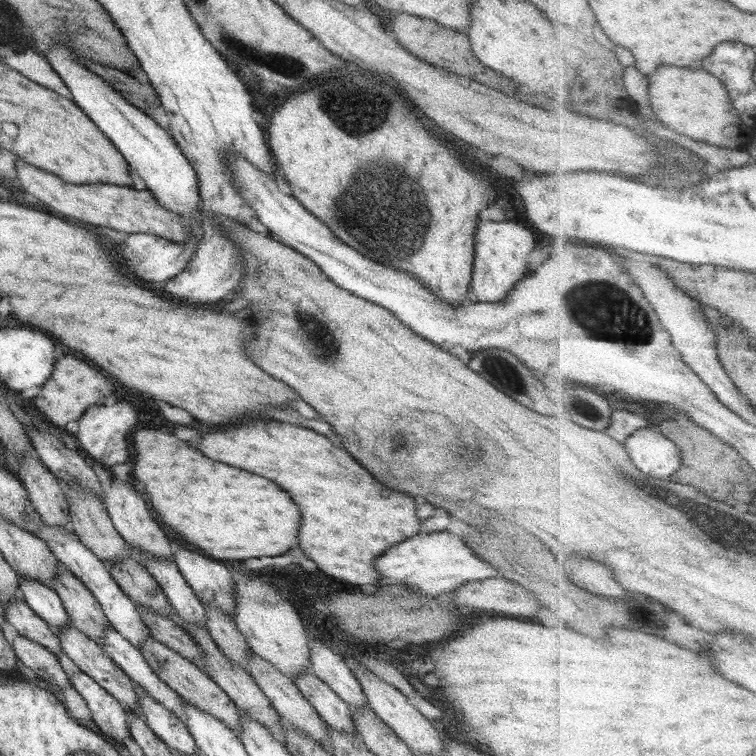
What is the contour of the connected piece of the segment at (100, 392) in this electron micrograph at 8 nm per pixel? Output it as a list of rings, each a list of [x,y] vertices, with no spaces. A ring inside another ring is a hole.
[[[66,354],[57,360],[48,382],[41,386],[37,398],[30,401],[33,407],[36,407],[46,418],[47,422],[62,427],[72,420],[82,418],[82,414],[91,406],[104,403],[105,398],[114,392],[114,382],[108,376],[104,376],[102,370],[96,370],[94,366],[84,362],[84,358],[80,358],[76,354]]]

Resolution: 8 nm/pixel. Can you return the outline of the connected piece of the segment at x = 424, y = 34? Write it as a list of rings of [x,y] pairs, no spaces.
[[[406,13],[392,14],[392,32],[396,34],[396,40],[404,46],[405,50],[412,52],[418,59],[428,62],[433,66],[446,69],[458,76],[468,77],[476,82],[486,84],[486,86],[502,86],[502,78],[490,68],[484,67],[476,58],[471,50],[469,36],[463,32],[456,32],[430,21]]]

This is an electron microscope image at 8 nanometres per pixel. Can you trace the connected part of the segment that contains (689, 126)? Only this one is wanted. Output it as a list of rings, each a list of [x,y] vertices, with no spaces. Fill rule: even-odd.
[[[662,66],[652,76],[650,99],[652,108],[662,123],[694,140],[740,149],[742,144],[754,138],[752,128],[744,124],[743,115],[732,101],[731,90],[724,85],[723,78],[699,66]]]

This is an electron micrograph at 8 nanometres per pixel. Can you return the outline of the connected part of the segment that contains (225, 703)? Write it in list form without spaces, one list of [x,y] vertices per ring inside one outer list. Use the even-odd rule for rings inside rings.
[[[152,636],[142,643],[142,647],[139,650],[150,665],[150,668],[154,670],[162,682],[168,684],[182,699],[188,701],[194,707],[210,713],[210,715],[228,725],[228,729],[232,729],[238,736],[242,726],[240,726],[240,714],[235,702],[207,675],[202,667],[189,662],[186,658],[177,654],[174,650],[170,650],[168,646],[160,643]]]

